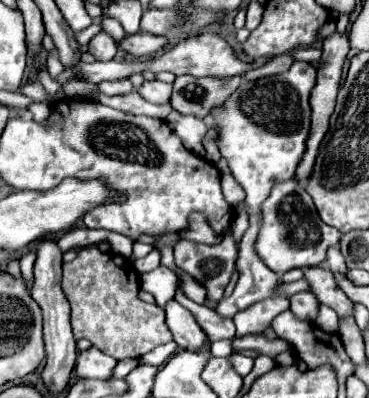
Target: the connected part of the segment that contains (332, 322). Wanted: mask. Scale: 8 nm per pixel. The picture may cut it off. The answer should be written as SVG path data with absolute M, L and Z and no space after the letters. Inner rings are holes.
M318 305L318 317L314 321L320 329L324 331L332 331L336 333L338 331L338 317L336 317L336 311L334 309L328 309L326 305Z

